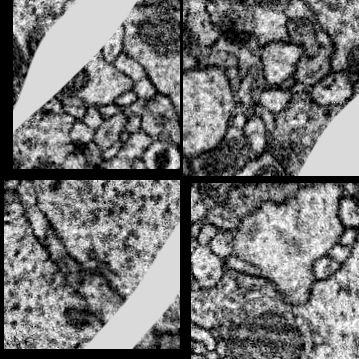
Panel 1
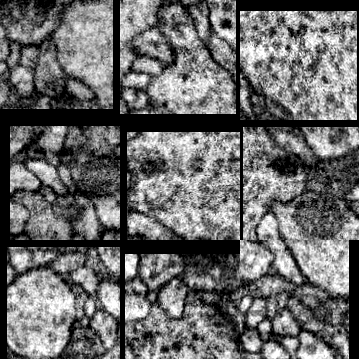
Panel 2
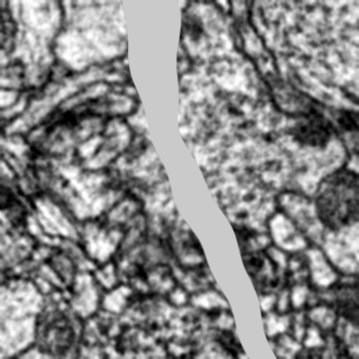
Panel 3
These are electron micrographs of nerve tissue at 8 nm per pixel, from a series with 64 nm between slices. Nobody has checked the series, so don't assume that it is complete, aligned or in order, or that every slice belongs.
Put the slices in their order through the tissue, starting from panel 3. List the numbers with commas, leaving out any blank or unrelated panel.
3, 2, 1

